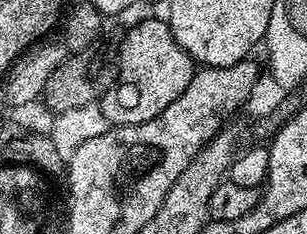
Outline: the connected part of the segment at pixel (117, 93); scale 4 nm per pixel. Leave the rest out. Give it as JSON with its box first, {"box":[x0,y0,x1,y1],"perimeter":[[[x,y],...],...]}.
{"box":[101,18,197,127],"perimeter":[[[162,18],[143,19],[136,27],[131,27],[123,35],[123,44],[117,47],[117,78],[104,93],[101,106],[108,124],[131,127],[157,117],[189,85],[197,70],[195,60],[177,45],[171,27]]]}

